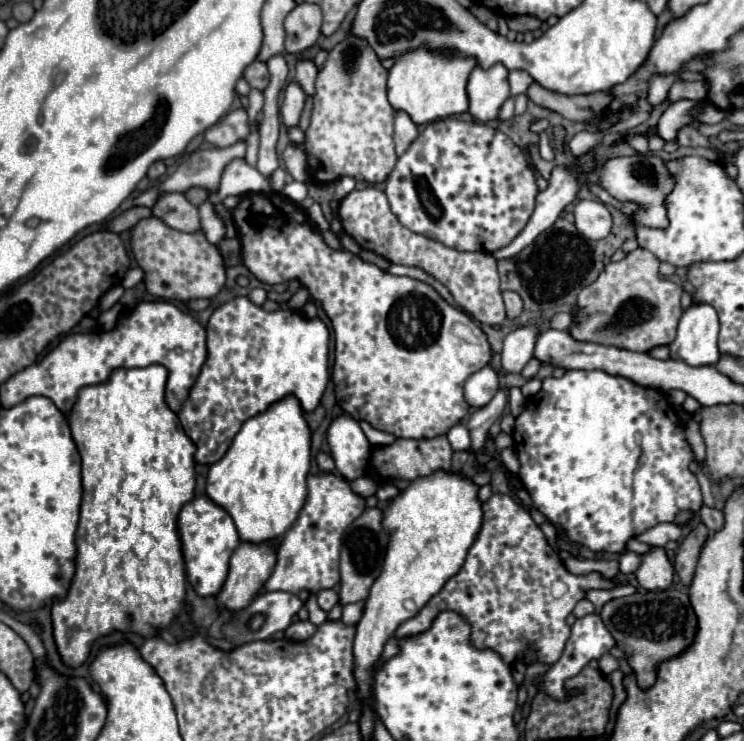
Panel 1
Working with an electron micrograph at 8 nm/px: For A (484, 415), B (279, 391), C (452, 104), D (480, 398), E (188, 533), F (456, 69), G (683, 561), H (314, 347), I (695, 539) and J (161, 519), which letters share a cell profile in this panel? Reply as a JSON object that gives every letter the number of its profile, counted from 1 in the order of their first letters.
{"A":1,"B":2,"C":3,"D":4,"E":5,"F":3,"G":6,"H":2,"I":6,"J":7}

